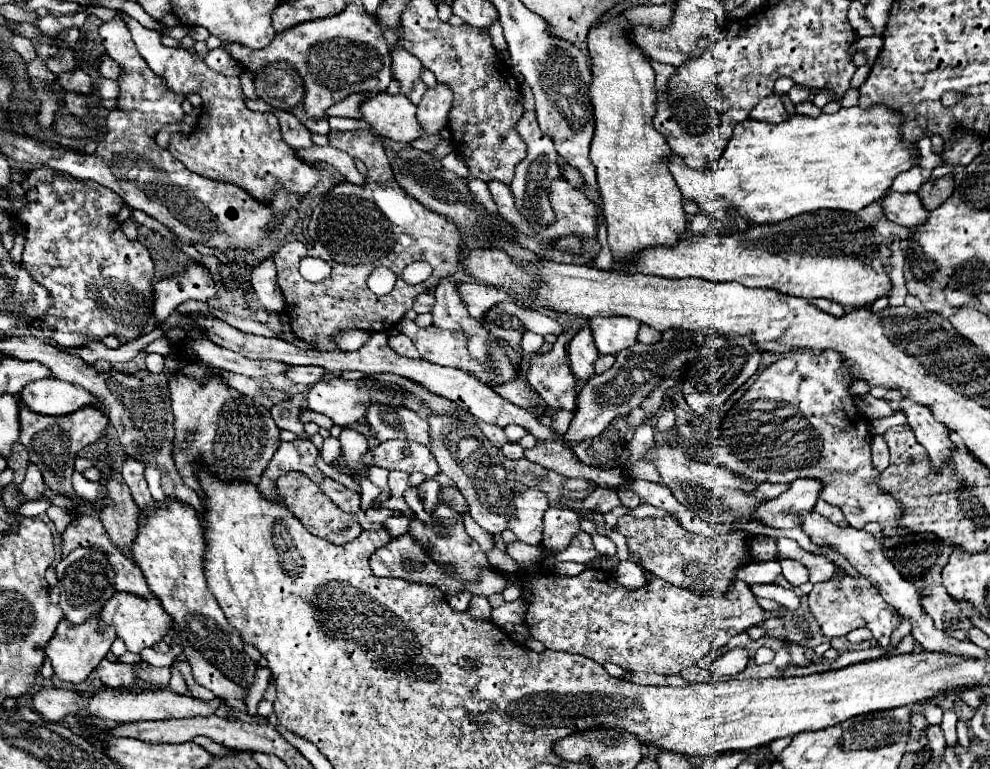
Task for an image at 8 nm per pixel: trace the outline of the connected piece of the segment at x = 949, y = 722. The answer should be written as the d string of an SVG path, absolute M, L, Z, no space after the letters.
M945 710L943 712L943 722L941 722L941 728L945 732L945 740L949 746L955 744L957 740L957 734L955 734L955 724L957 724L957 714L953 710Z

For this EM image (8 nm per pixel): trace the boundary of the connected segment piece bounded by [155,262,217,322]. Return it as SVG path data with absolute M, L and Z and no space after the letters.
M191 262L181 274L155 282L155 318L163 322L179 304L187 300L207 302L211 298L217 298L217 288L209 270L199 262Z

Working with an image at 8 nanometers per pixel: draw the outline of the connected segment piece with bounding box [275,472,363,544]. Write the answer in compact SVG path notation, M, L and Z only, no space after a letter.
M285 472L281 478L277 478L275 488L279 490L279 496L283 498L285 506L301 520L301 524L313 534L319 536L323 540L329 540L333 544L347 544L351 540L355 540L363 528L357 520L355 514L343 514L341 508L337 508L323 492L317 484L313 484L305 474L301 472Z

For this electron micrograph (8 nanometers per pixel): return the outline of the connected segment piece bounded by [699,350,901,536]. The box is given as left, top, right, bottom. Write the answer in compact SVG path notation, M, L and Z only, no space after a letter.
M797 350L785 354L775 364L767 366L745 396L727 412L723 422L711 430L717 440L717 446L703 446L699 452L709 454L715 464L747 478L757 484L761 482L793 482L797 478L815 478L823 482L821 498L829 504L835 504L843 510L847 526L861 530L867 522L883 524L883 536L891 536L897 532L897 522L901 520L899 502L893 502L889 494L883 494L877 484L871 484L879 472L871 466L871 434L867 428L867 418L859 414L853 404L853 396L849 392L849 384L853 378L847 374L843 366L843 358L839 352L825 350L821 354L813 354L809 350Z

